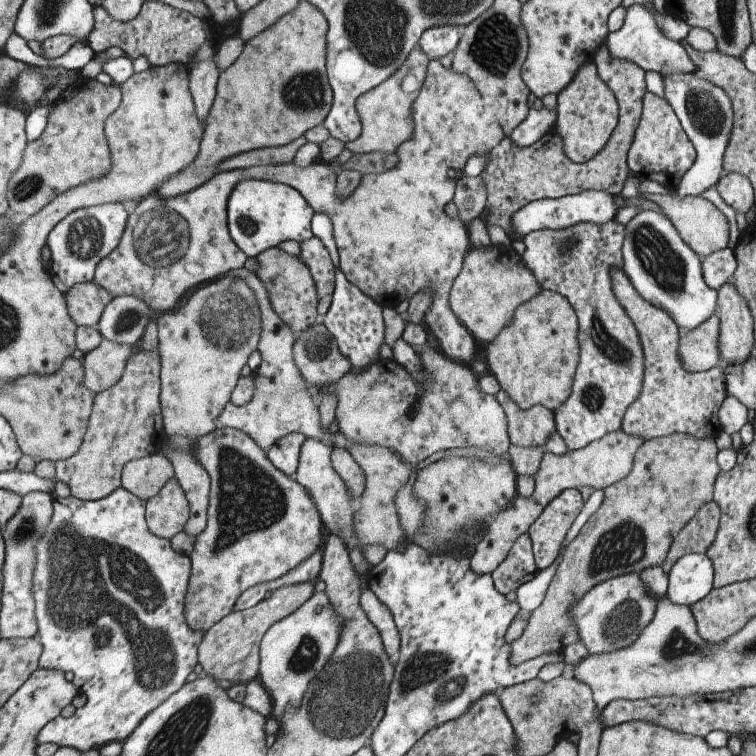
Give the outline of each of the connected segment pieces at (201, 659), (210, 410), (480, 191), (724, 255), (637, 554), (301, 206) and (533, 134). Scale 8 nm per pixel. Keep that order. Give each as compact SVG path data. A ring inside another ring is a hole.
M314 582L292 585L289 587L280 587L276 589L270 598L264 598L256 606L241 611L232 611L224 618L221 618L216 624L213 624L208 630L205 630L202 640L198 645L197 663L202 666L203 675L208 675L215 680L224 680L224 682L240 682L247 684L259 676L259 650L260 643L264 633L275 623L286 618L293 613L299 606L302 606L313 594Z
M222 276L218 279L206 283L200 287L197 287L182 300L182 302L176 307L176 310L165 312L156 315L155 320L157 322L159 343L157 349L159 357L161 358L161 391L159 394L159 401L161 406L161 415L163 420L163 427L166 437L186 437L187 439L199 439L206 436L216 429L214 420L218 419L224 407L228 402L231 402L231 394L241 377L240 372L244 368L244 364L247 363L250 353L257 348L258 339L261 335L261 315L259 314L259 308L255 302L254 293L250 290L250 287L245 283L245 280L238 278L234 279L230 276Z
M466 175L455 182L453 198L457 217L468 225L471 220L482 216L487 201L487 192L484 182L478 177Z
M732 245L701 259L705 283L716 292L734 276L737 260Z
M674 433L660 438L654 437L642 443L642 446L636 451L636 456L634 457L633 467L631 468L630 474L628 474L626 478L619 480L617 483L608 485L605 489L603 489L604 498L600 508L592 514L592 516L586 521L586 524L584 524L584 526L582 526L579 530L578 536L575 539L572 539L572 542L565 548L565 551L561 556L561 561L558 563L557 571L554 573L554 576L546 589L542 602L538 605L538 608L535 608L531 612L531 616L527 620L527 625L525 631L522 633L522 636L519 636L511 644L509 662L512 666L517 667L524 661L531 661L532 659L536 659L539 656L546 655L547 653L562 652L564 648L564 642L562 642L562 640L564 640L564 636L566 636L566 634L568 634L570 642L576 642L576 640L578 640L578 638L576 638L576 623L573 621L569 611L574 606L574 603L579 601L593 586L614 577L632 573L640 574L644 569L653 566L661 566L664 560L666 560L666 555L671 547L672 541L675 539L675 536L681 532L681 528L684 528L686 524L688 524L688 521L696 514L696 512L698 512L698 509L703 504L709 503L713 500L714 483L718 473L720 472L717 463L718 451L714 437L695 437L686 433Z
M254 178L240 181L230 193L227 202L227 225L232 240L247 257L257 257L286 241L304 243L313 237L311 220L313 208L291 186Z
M546 107L529 109L528 116L512 131L512 142L527 147L538 142L546 133L553 131L557 121L557 110Z

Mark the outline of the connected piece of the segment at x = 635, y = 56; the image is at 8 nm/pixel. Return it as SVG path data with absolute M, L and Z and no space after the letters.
M648 2L646 7L632 5L627 8L623 27L616 32L609 32L605 38L605 45L610 56L637 64L644 72L658 72L662 77L677 73L692 73L695 64L690 60L684 45L662 34L654 20L652 5L652 2Z

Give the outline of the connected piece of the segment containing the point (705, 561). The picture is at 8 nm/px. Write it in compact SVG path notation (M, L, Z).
M706 553L681 556L667 575L666 596L679 605L690 607L713 589L714 567Z

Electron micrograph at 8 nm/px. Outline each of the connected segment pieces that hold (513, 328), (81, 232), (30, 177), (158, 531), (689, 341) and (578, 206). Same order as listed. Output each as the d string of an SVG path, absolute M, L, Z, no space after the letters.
M542 289L533 299L513 310L507 325L488 343L486 360L501 389L521 408L542 405L553 411L570 396L579 361L578 319L572 305L557 292Z
M104 203L71 212L50 231L46 244L51 250L49 273L58 290L66 293L74 284L93 280L98 263L118 246L128 216L121 203Z
M78 78L53 102L49 110L48 122L42 134L32 142L28 141L23 152L22 162L18 170L10 177L7 186L9 208L18 214L32 216L42 210L58 195L90 182L101 179L111 169L111 155L107 136L105 135L105 120L120 106L121 90L119 85L104 85L96 79Z
M174 477L160 489L156 496L146 501L145 517L150 532L163 539L170 539L178 532L182 532L189 517L189 504L186 495L177 478Z
M712 313L696 328L681 331L678 341L678 354L684 370L695 373L714 367L725 368L718 350L719 318Z
M592 189L580 191L575 195L558 197L557 199L532 201L513 214L511 223L515 232L510 238L516 240L516 235L518 235L519 238L524 238L529 232L541 231L542 229L559 231L560 229L573 227L578 223L603 225L604 223L614 220L618 208L619 206L615 203L613 194Z

